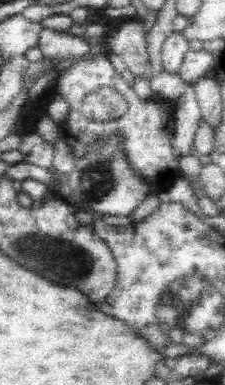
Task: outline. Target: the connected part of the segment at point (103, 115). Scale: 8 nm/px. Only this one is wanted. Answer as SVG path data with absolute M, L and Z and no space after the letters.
M111 85L101 86L81 100L83 116L93 121L109 121L128 111L128 102Z

